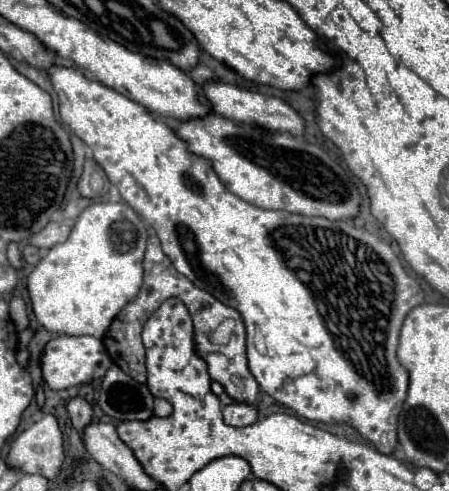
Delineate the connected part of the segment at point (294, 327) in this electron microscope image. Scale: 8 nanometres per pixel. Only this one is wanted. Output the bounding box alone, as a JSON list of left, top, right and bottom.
[47,65,425,455]

